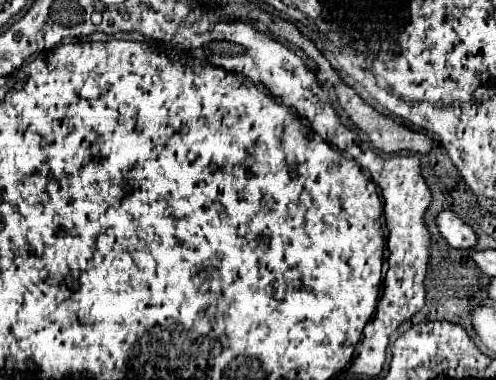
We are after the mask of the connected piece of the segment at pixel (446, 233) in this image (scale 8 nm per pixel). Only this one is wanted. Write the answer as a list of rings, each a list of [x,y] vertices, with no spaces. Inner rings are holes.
[[[450,210],[440,212],[440,216],[438,216],[438,230],[446,238],[446,242],[450,246],[454,246],[454,248],[468,250],[468,248],[476,246],[476,234],[474,234],[474,230],[468,224],[464,224]]]

